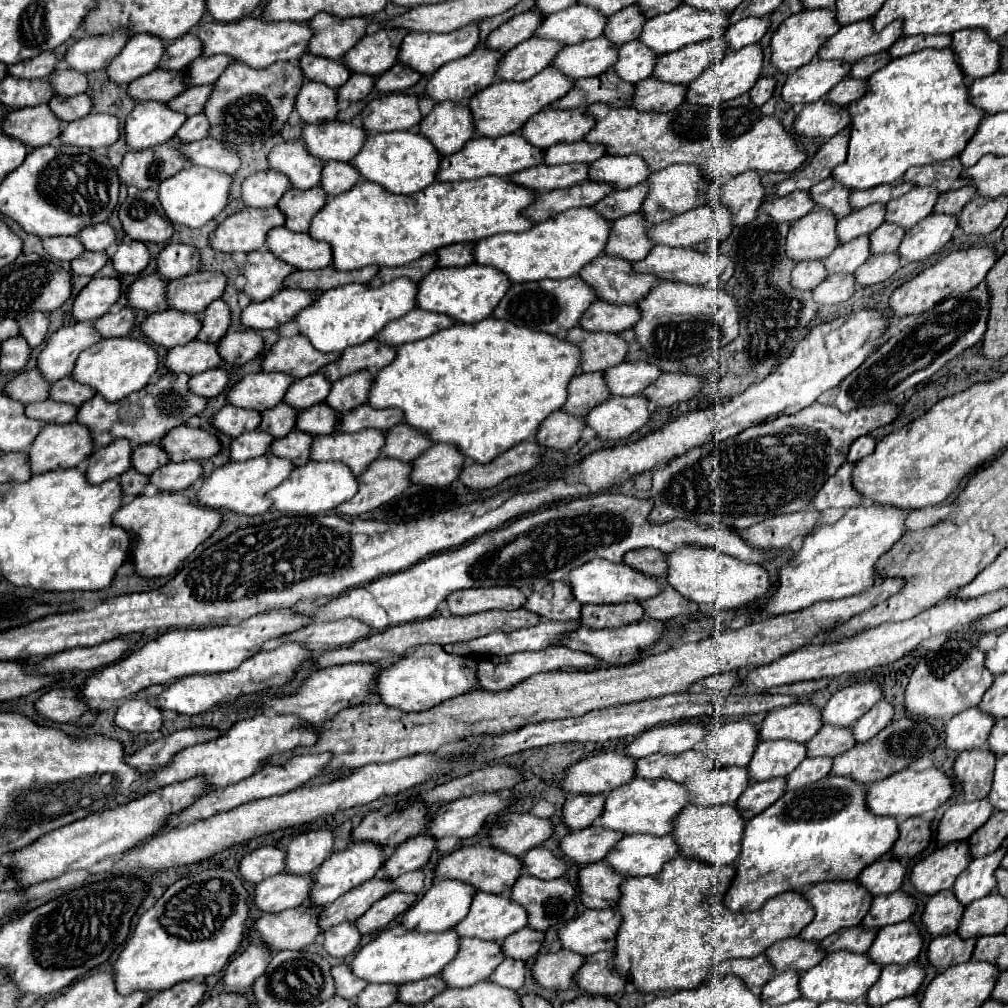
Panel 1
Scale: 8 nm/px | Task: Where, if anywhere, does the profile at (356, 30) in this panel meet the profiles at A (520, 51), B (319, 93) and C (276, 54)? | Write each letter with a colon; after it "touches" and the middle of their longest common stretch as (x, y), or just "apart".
A: apart
B: apart
C: touches (311, 36)

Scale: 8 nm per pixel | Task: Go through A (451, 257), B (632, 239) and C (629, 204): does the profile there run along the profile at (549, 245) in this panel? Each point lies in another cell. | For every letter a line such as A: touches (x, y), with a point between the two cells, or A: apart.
A: touches (473, 253)
B: touches (608, 237)
C: touches (603, 214)

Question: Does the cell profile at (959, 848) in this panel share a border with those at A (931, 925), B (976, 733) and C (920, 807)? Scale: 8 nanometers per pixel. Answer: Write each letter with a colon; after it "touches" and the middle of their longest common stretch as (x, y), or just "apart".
A: touches (941, 891)
B: apart
C: apart

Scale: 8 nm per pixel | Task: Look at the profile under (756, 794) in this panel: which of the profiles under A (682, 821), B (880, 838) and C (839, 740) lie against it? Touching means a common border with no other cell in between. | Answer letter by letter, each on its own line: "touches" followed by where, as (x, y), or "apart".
A: touches (740, 812)
B: touches (767, 806)
C: apart

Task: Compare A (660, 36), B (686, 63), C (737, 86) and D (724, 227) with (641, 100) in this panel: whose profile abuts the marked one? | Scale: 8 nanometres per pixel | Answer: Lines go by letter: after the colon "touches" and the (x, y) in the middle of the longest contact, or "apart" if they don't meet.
A: apart
B: touches (668, 81)
C: touches (686, 92)
D: apart

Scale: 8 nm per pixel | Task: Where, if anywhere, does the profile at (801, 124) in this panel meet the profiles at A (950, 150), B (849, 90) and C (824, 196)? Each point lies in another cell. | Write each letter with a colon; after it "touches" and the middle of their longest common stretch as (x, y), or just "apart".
A: touches (850, 114)
B: touches (836, 103)
C: apart

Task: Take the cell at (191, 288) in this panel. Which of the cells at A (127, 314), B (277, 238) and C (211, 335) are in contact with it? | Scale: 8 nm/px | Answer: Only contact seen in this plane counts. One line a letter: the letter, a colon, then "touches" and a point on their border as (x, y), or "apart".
A: apart
B: apart
C: touches (209, 304)

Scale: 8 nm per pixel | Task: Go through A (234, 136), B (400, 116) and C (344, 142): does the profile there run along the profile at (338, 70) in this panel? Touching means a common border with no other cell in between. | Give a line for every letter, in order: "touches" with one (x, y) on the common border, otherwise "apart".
A: touches (303, 72)
B: apart
C: apart

